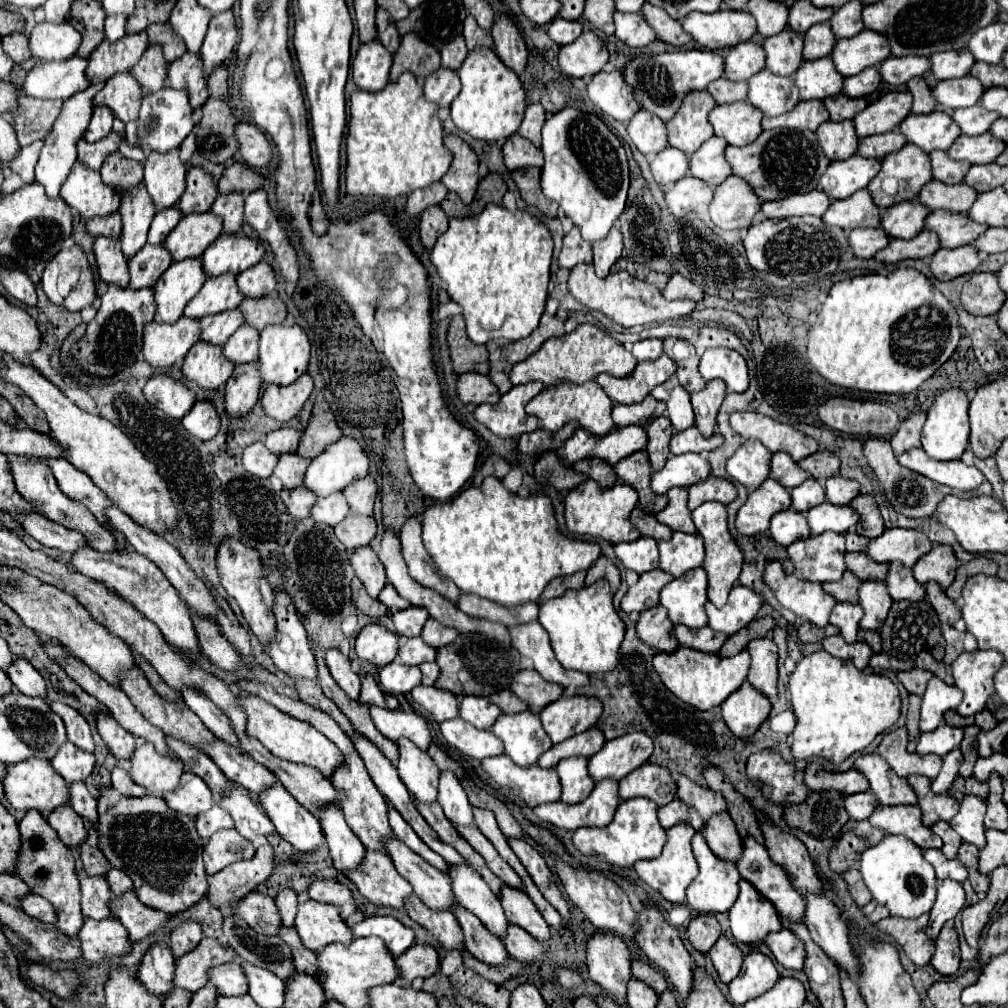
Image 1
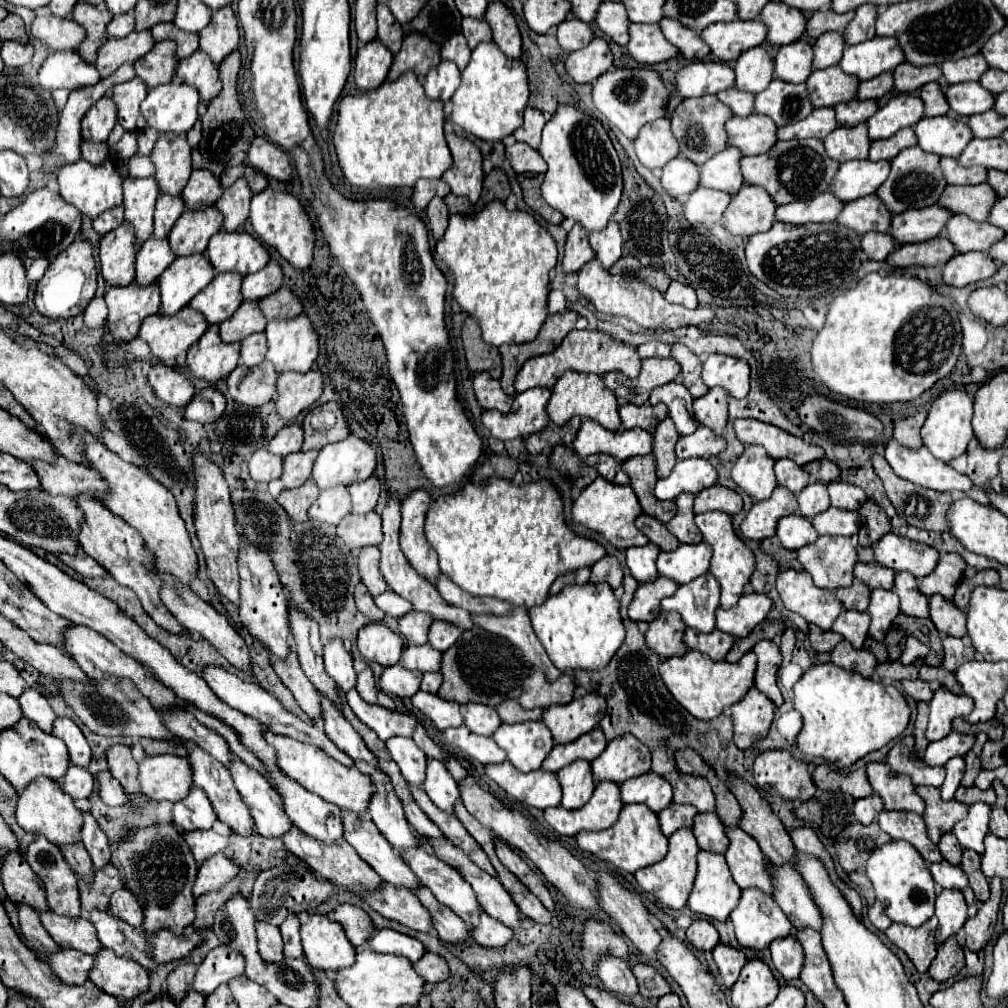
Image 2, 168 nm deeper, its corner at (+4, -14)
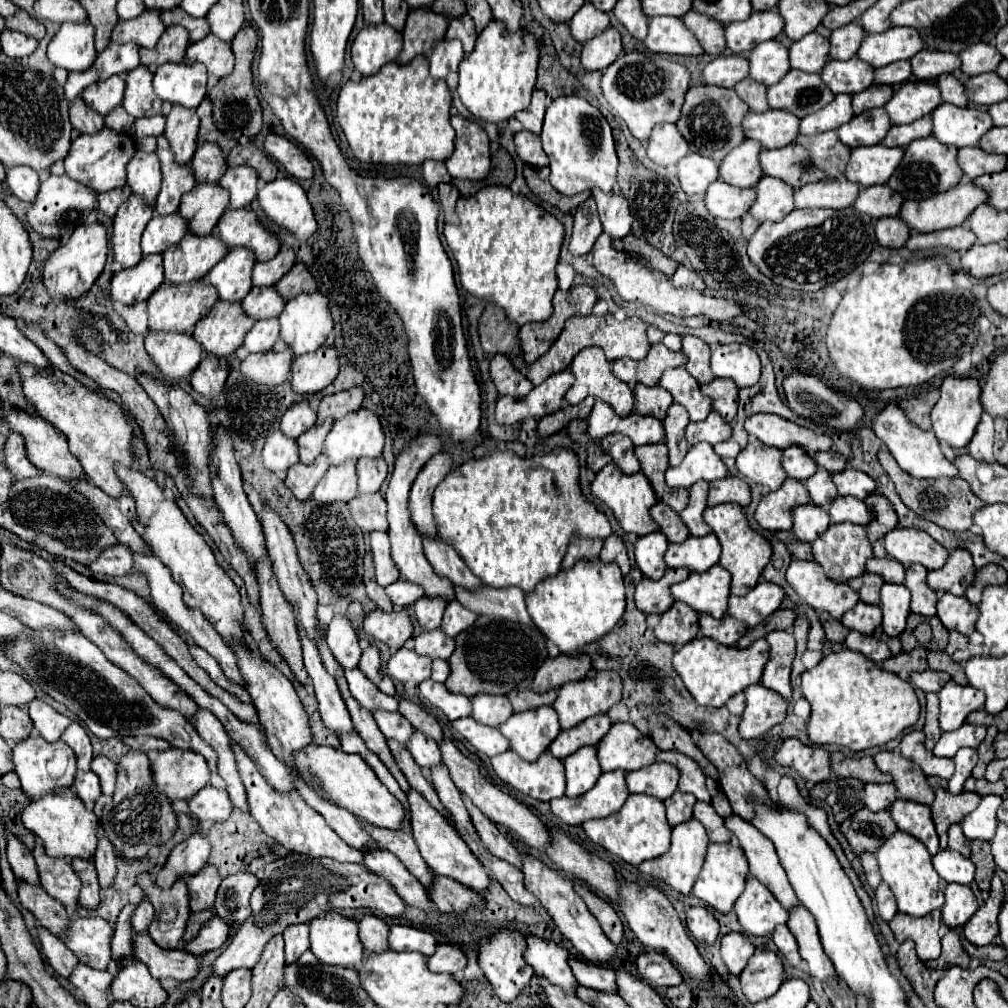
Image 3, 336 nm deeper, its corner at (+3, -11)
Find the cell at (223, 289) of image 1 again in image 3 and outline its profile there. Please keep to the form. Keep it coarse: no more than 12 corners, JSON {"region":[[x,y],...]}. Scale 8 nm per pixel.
{"region":[[245,247],[229,251],[209,285],[219,301],[239,303],[251,291],[255,259]]}

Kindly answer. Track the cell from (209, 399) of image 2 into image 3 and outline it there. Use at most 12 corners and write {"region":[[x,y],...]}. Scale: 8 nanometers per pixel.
{"region":[[203,357],[191,375],[193,389],[215,399],[227,381],[219,359]]}

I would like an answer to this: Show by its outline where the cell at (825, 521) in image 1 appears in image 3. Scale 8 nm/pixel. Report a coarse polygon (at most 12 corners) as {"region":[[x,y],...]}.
{"region":[[837,497],[831,523],[867,525],[871,511],[859,499]]}

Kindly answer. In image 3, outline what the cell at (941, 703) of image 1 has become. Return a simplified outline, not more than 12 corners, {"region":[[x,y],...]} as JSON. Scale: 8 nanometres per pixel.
{"region":[[949,681],[939,691],[941,731],[959,729],[985,693]]}

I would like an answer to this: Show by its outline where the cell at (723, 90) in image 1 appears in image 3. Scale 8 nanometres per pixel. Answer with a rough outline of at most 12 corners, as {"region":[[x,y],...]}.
{"region":[[745,77],[733,91],[749,111],[769,109],[765,85]]}

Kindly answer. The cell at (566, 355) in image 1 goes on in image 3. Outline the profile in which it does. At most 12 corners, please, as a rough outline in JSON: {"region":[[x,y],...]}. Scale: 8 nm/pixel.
{"region":[[567,319],[553,347],[527,369],[539,385],[565,371],[585,347],[603,349],[607,361],[645,359],[641,319]]}

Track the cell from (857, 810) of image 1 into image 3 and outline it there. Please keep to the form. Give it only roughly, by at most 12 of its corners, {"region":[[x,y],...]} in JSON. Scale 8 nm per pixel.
{"region":[[865,785],[865,807],[887,809],[897,799],[893,785]]}

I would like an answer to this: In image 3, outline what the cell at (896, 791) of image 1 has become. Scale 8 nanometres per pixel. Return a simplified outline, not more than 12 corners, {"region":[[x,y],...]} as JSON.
{"region":[[897,751],[877,753],[879,771],[893,777],[899,799],[933,803],[933,789],[915,763]]}

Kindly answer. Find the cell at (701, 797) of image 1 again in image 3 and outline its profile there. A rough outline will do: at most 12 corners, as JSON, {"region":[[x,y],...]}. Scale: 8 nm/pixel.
{"region":[[657,751],[657,761],[679,769],[679,791],[711,801],[703,769],[689,757]]}

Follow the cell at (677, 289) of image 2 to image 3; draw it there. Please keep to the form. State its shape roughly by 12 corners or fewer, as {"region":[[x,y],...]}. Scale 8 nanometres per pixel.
{"region":[[683,267],[671,277],[675,287],[705,289],[695,271]]}

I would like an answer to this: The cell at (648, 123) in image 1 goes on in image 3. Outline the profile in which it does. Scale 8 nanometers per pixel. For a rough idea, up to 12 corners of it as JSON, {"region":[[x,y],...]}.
{"region":[[673,123],[655,125],[647,157],[675,165],[689,153]]}

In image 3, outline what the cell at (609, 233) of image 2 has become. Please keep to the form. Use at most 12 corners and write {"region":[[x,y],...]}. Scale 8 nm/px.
{"region":[[597,191],[599,221],[611,239],[629,235],[629,205]]}

